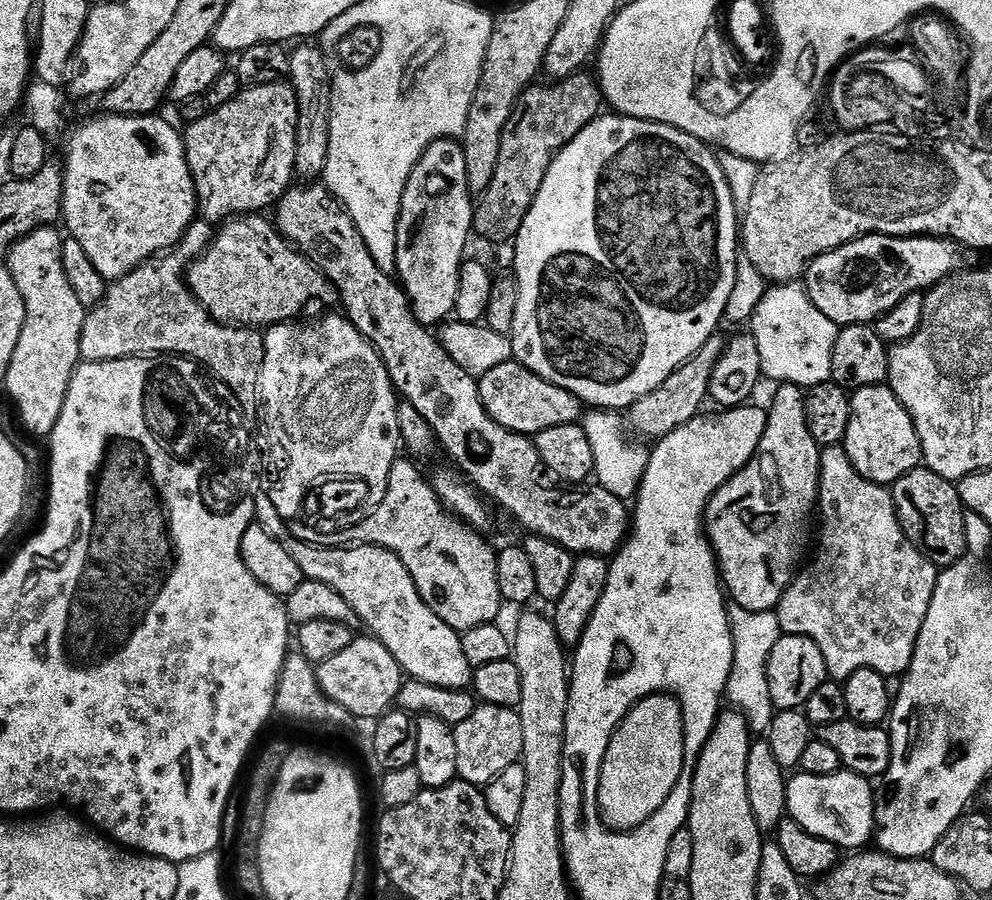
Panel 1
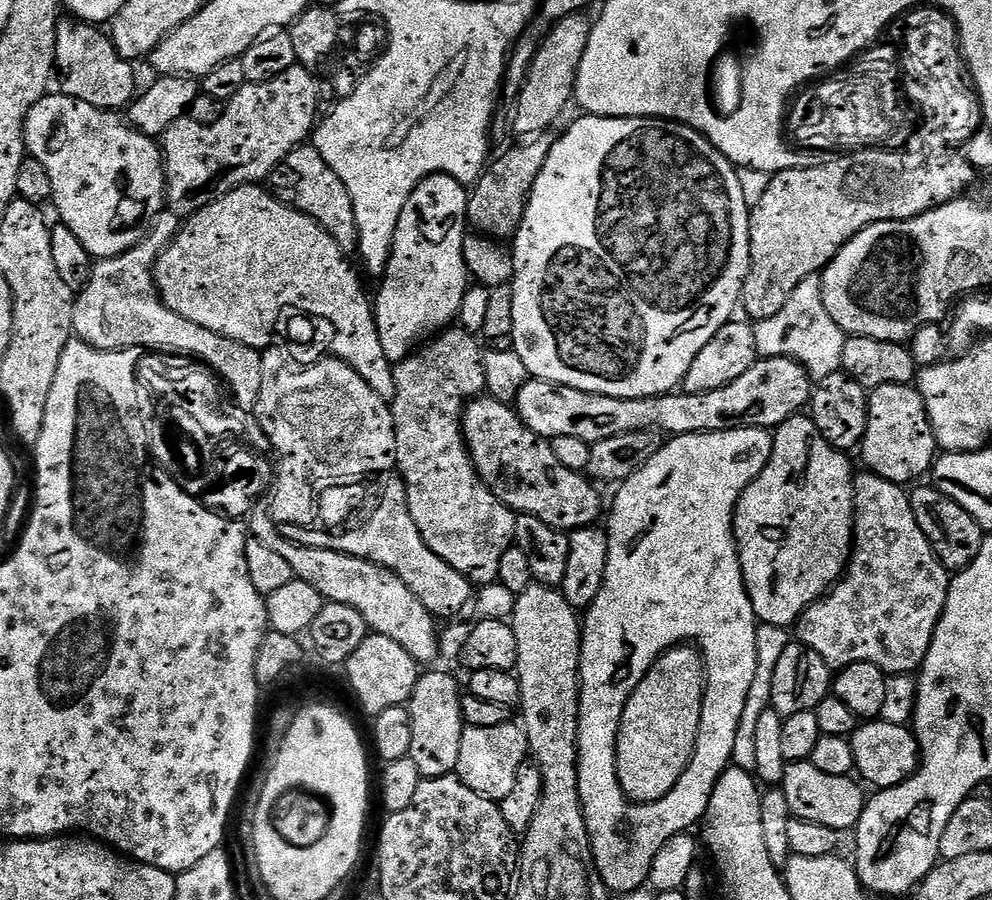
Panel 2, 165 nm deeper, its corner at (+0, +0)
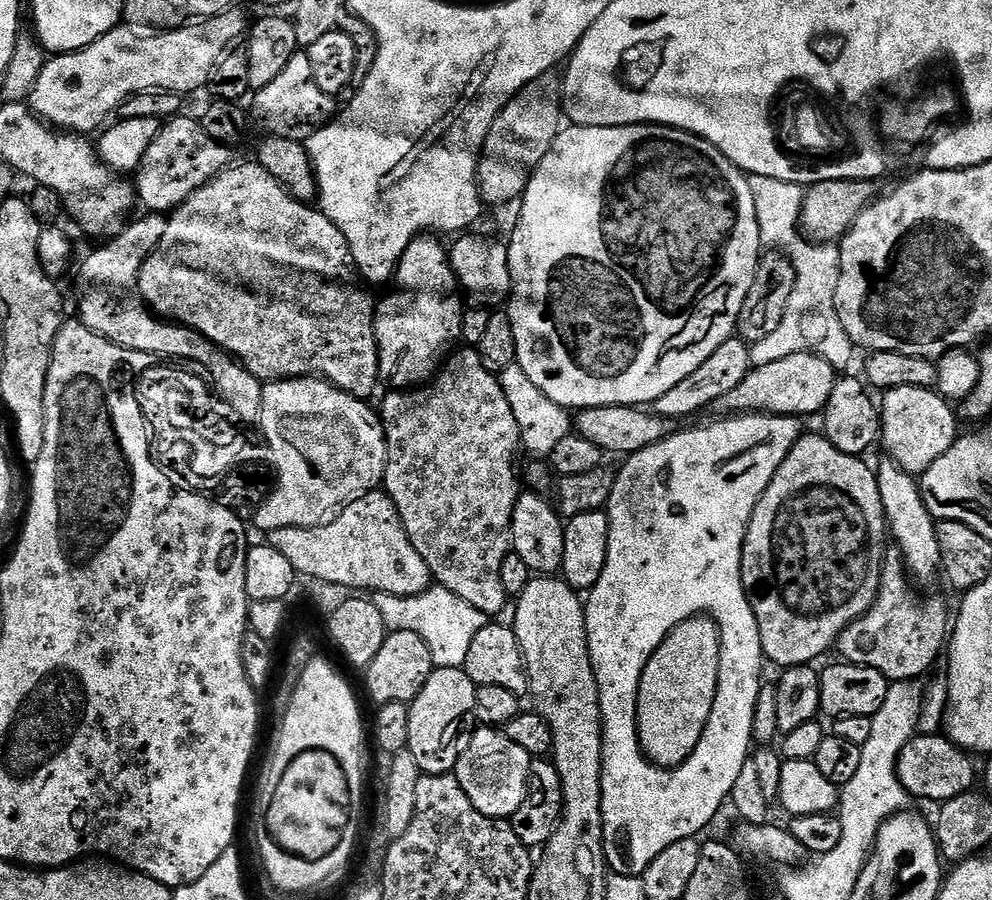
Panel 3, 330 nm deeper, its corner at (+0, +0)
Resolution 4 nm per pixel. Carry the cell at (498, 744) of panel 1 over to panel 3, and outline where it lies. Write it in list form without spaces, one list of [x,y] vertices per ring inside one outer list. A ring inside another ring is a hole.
[[[480,726],[469,735],[454,774],[462,790],[466,790],[466,798],[474,802],[479,812],[496,820],[508,820],[526,798],[533,759],[526,750],[522,750],[522,746],[510,742],[503,731]]]

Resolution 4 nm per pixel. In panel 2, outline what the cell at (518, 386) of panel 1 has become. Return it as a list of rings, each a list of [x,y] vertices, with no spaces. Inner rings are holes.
[[[765,356],[757,359],[756,364],[750,366],[750,370],[746,370],[746,374],[742,374],[742,378],[734,378],[734,382],[730,382],[726,386],[718,386],[718,390],[710,390],[706,394],[690,394],[680,390],[675,394],[648,396],[644,400],[623,400],[613,396],[583,392],[570,386],[552,384],[549,380],[528,378],[521,383],[514,407],[517,414],[520,415],[520,421],[530,430],[534,430],[534,434],[544,437],[549,442],[554,438],[563,438],[565,434],[570,434],[570,438],[582,438],[582,442],[594,445],[600,440],[614,438],[618,434],[649,430],[668,432],[669,437],[689,436],[703,432],[725,432],[735,428],[775,430],[780,427],[782,422],[786,422],[791,416],[803,413],[809,407],[813,387],[812,377],[798,361],[785,356]]]

